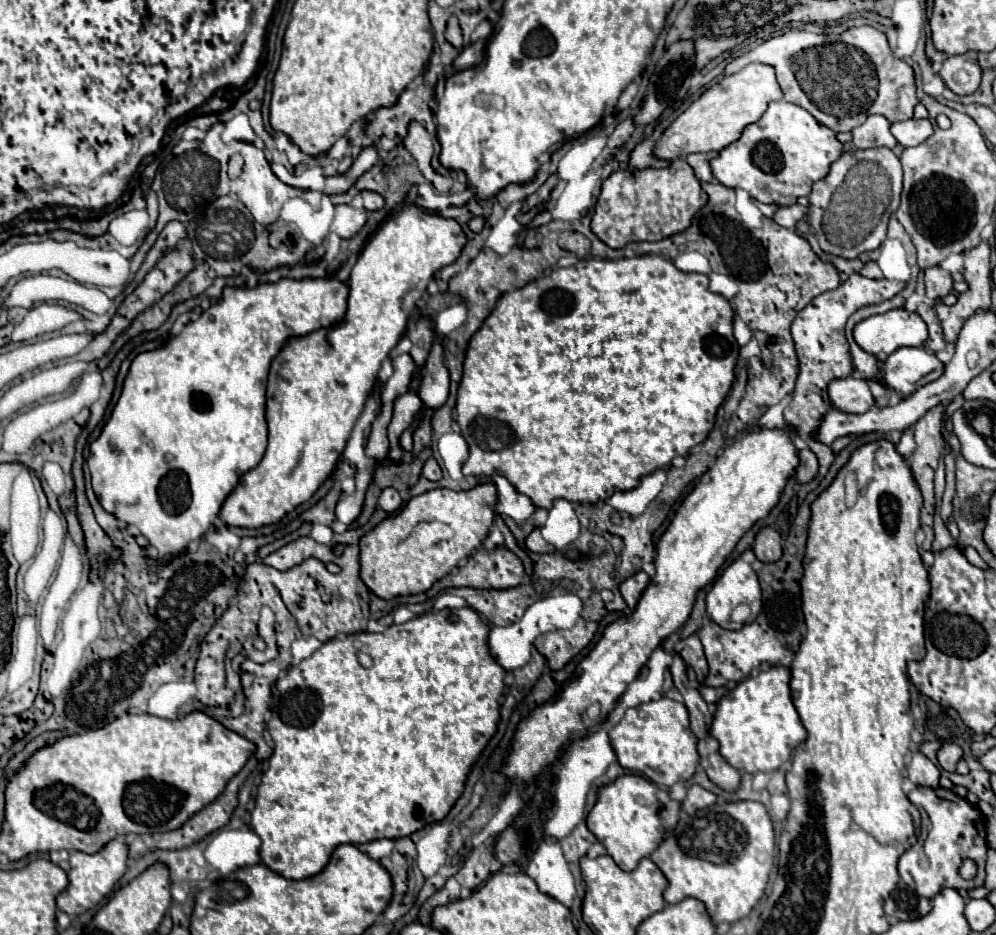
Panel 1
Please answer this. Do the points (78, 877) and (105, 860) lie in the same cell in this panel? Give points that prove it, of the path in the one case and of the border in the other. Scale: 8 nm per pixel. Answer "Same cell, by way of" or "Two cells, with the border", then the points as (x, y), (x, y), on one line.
Same cell, by way of (91, 868)

